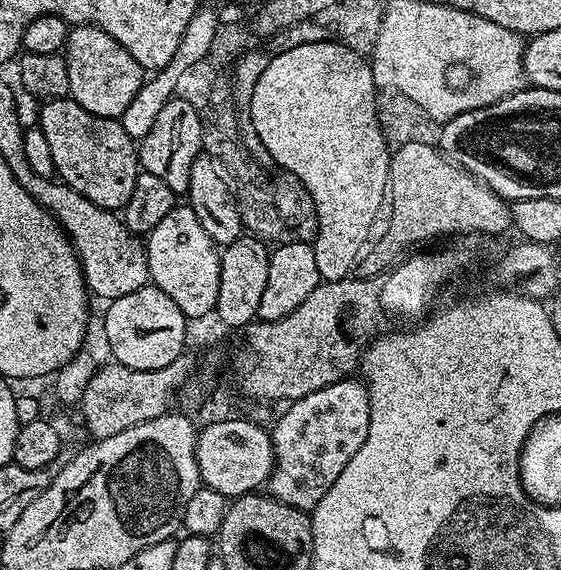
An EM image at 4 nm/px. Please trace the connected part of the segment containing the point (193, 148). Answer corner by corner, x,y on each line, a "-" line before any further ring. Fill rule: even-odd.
178,97
171,98
158,114
153,129
137,143
140,168
153,173
153,177
158,177
160,181
165,181
165,185
169,185
169,189
177,193
185,193
189,189
189,173
203,151
200,112
189,101

